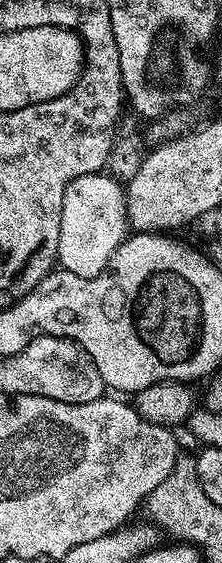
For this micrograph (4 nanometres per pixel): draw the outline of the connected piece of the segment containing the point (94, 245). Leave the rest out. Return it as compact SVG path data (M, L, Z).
M106 172L92 173L86 175L80 175L78 178L74 178L72 182L66 187L66 206L64 209L64 217L62 219L62 232L61 232L61 246L58 251L58 261L61 269L65 272L77 274L80 278L94 278L96 274L100 274L106 268L112 254L119 248L130 232L130 223L127 218L127 202L126 191L122 182L114 180L107 175Z

